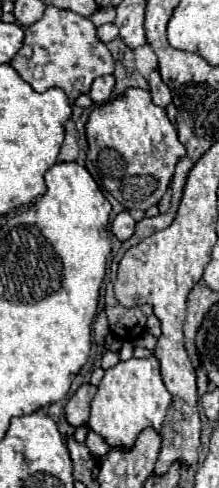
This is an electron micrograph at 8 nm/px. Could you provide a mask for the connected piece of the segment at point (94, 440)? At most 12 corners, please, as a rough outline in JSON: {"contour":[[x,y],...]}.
{"contour":[[95,432],[87,434],[85,444],[97,460],[109,452],[107,444]]}

